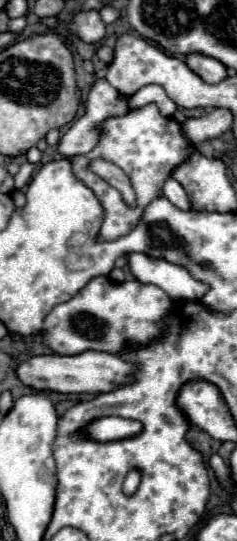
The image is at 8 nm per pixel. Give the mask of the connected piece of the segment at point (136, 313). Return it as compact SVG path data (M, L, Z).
M97 276L83 290L79 290L79 294L75 294L71 300L67 300L63 304L57 304L53 308L53 312L49 312L49 316L43 322L41 338L55 354L69 354L69 356L81 354L85 350L117 352L127 342L143 346L143 344L159 338L159 334L163 332L163 328L165 328L163 318L169 312L169 306L171 306L171 298L153 284L143 284L139 280L117 284L117 282L111 282L107 276Z

